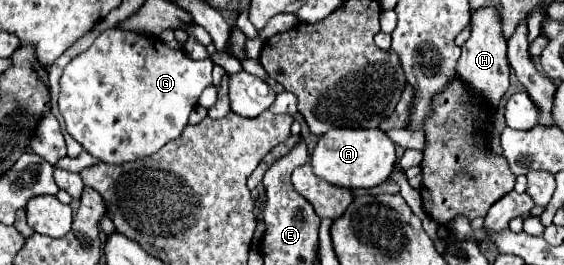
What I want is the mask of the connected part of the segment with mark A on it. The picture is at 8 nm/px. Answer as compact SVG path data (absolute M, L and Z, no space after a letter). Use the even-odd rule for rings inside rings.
M329 129L311 153L317 177L345 189L369 189L389 179L395 165L395 145L381 129Z

